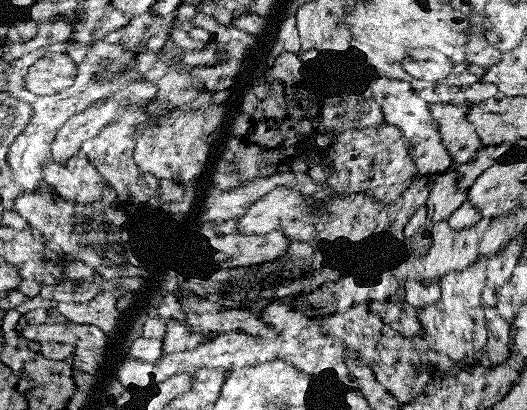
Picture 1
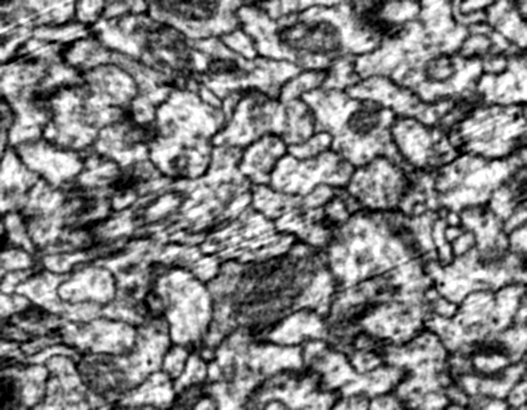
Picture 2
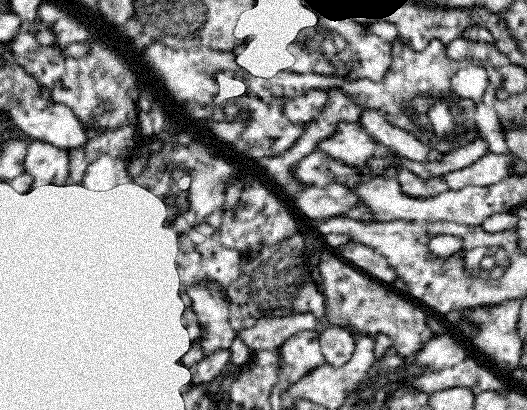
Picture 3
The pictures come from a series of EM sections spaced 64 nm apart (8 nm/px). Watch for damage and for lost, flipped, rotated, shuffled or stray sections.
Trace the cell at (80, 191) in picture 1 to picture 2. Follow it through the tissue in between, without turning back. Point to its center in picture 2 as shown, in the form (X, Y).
(62, 167)

